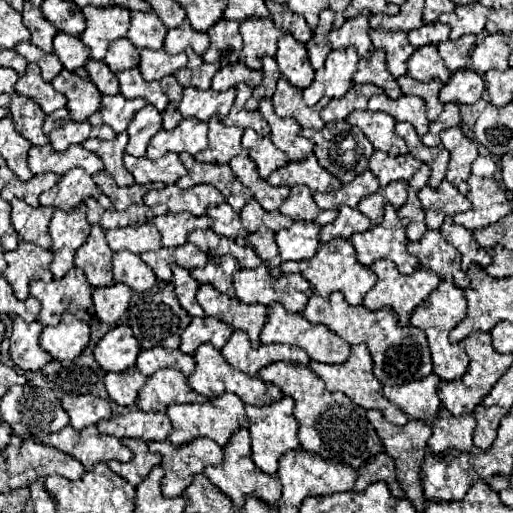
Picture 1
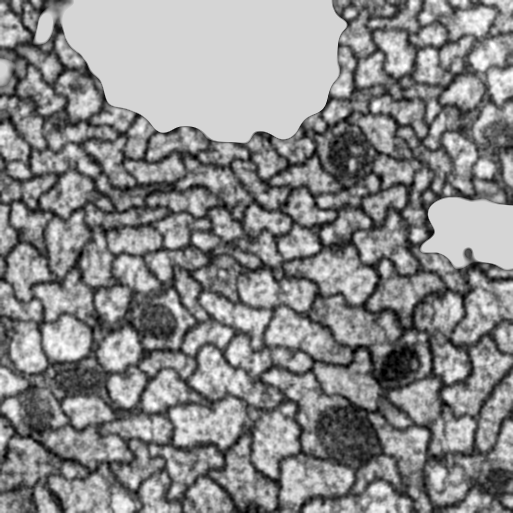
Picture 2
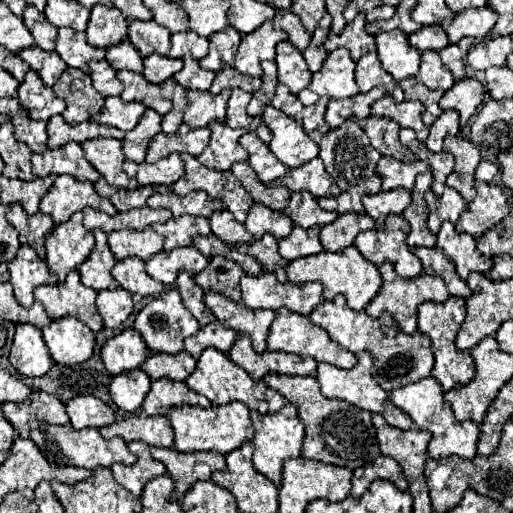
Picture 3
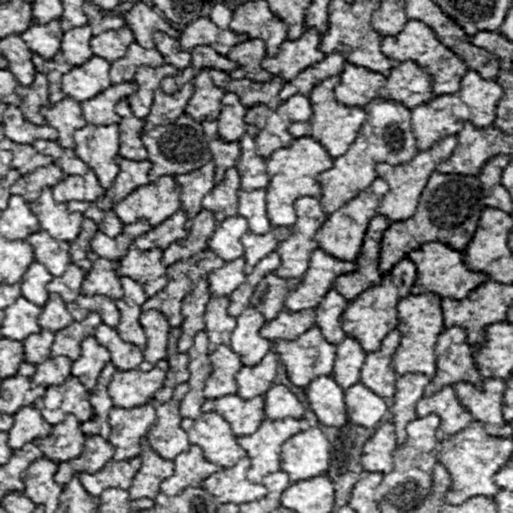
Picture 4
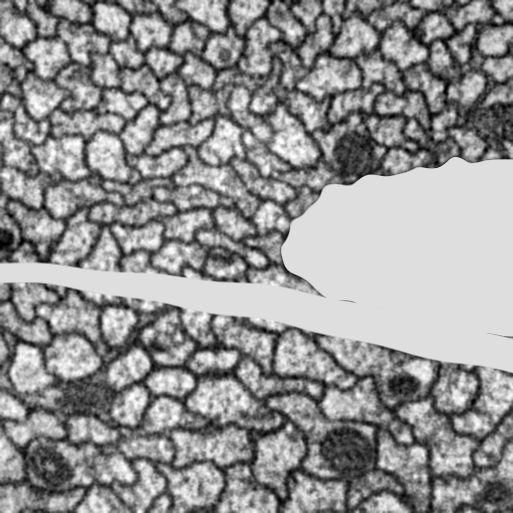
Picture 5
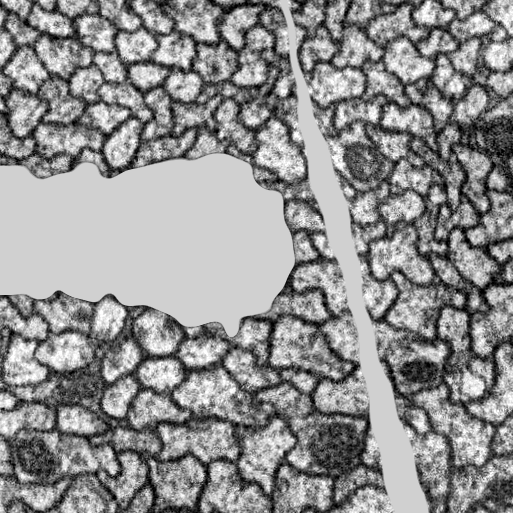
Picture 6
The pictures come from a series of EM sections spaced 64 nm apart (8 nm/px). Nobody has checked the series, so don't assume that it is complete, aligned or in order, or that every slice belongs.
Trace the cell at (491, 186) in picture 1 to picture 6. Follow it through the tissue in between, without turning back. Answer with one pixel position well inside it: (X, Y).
(505, 220)

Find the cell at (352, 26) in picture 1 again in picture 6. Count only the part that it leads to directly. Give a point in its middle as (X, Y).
(357, 47)

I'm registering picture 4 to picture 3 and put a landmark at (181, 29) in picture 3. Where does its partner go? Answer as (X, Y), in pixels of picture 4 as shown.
(19, 286)

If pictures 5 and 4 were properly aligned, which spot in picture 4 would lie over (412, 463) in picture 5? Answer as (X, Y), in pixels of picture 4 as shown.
(480, 141)

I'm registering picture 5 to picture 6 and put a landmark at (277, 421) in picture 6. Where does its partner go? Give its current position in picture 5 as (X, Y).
(290, 430)

